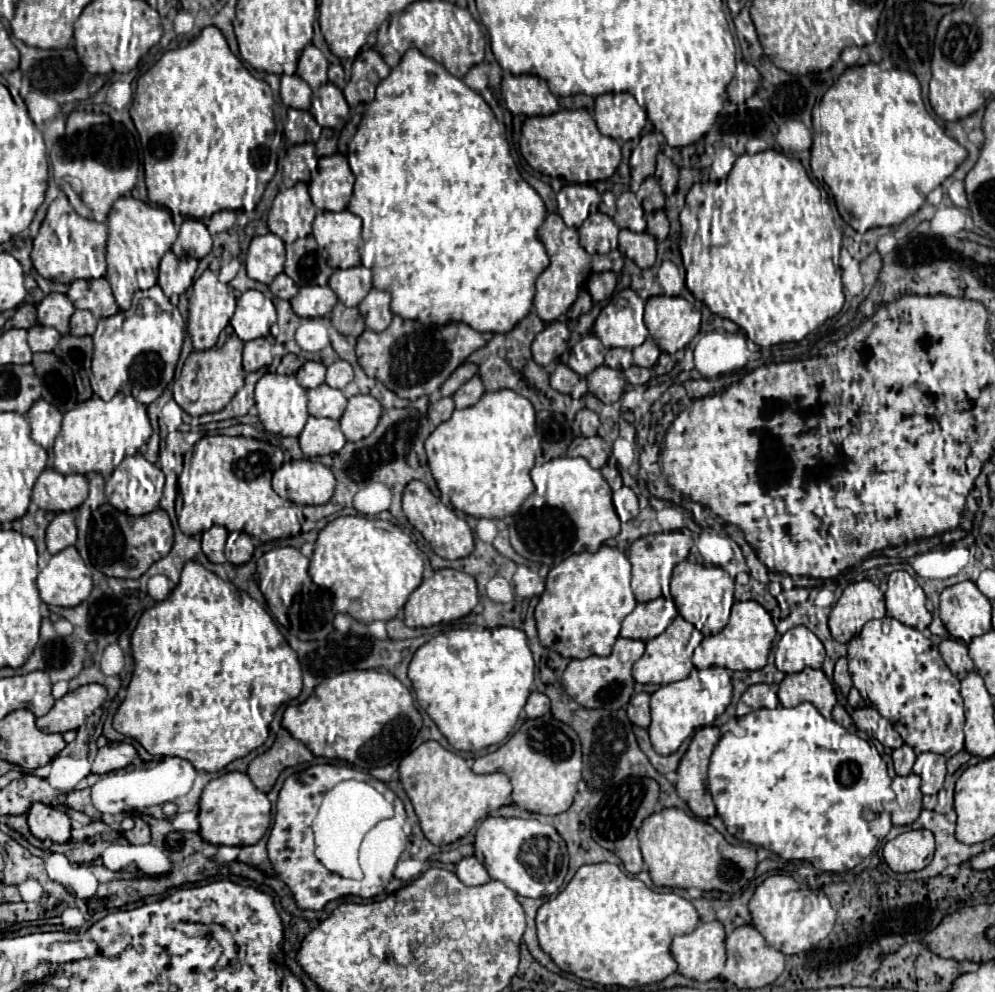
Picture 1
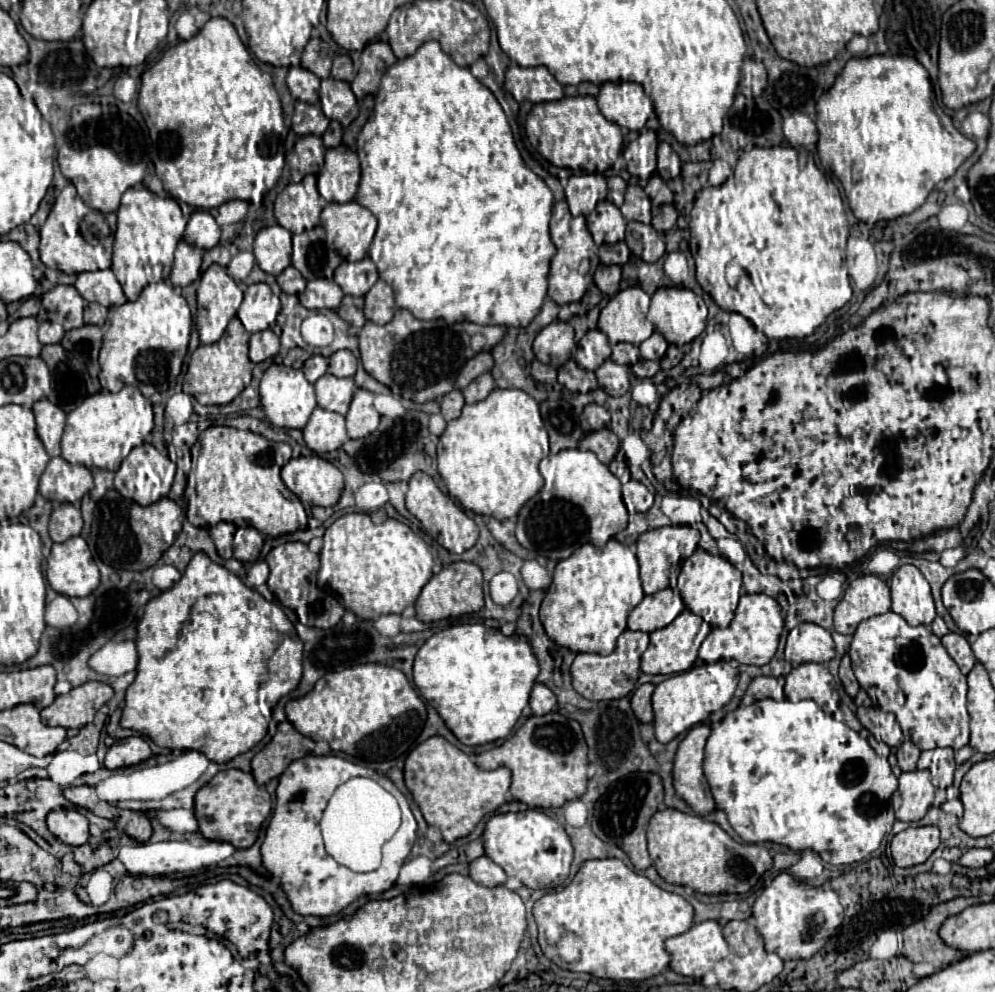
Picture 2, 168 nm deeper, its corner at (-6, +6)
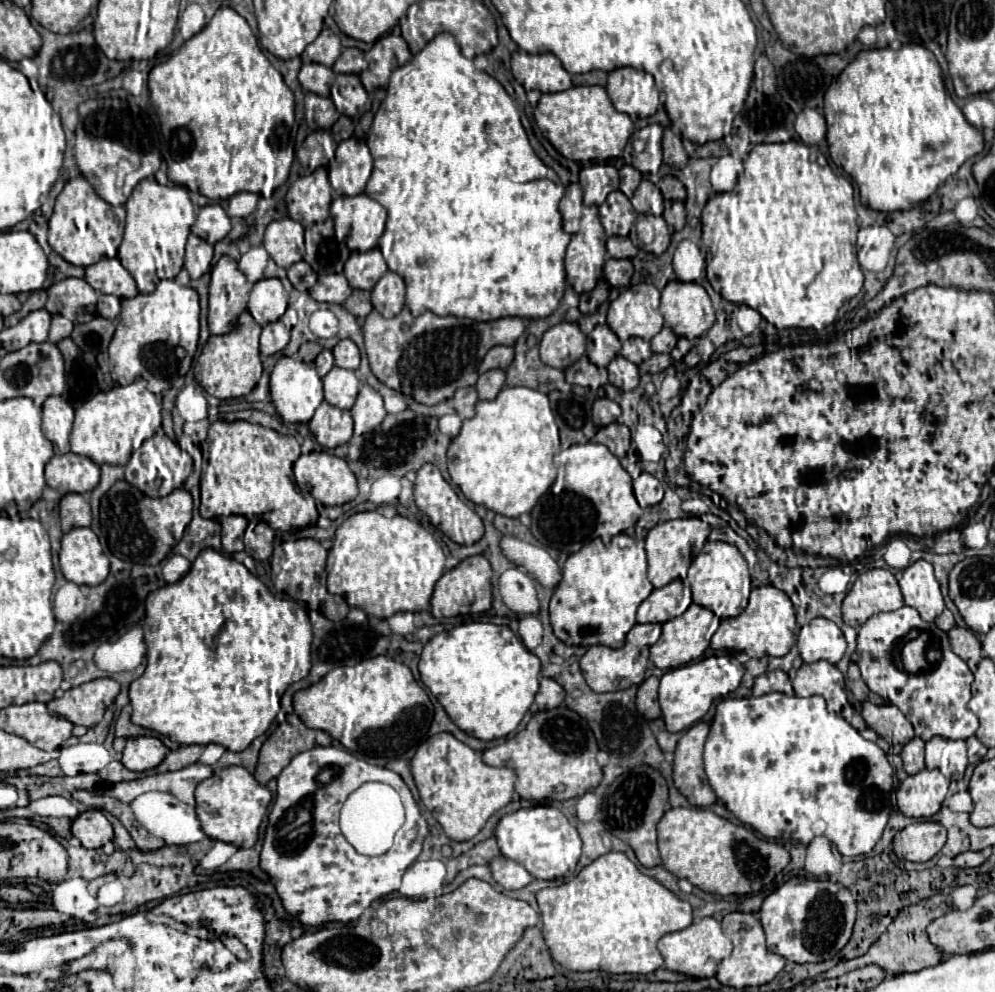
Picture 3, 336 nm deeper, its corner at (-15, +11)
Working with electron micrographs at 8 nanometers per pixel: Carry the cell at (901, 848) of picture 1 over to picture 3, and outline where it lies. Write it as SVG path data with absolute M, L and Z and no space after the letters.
M917 821L901 831L903 857L907 861L927 862L947 841L947 831L943 825L933 821Z

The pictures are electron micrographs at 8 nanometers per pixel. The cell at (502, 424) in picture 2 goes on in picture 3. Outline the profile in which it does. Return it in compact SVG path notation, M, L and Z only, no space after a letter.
M503 387L495 399L479 401L475 409L477 415L463 421L461 433L449 445L447 467L451 481L469 501L485 505L499 515L519 517L523 513L529 513L557 477L553 455L557 451L560 437L547 395L529 387Z

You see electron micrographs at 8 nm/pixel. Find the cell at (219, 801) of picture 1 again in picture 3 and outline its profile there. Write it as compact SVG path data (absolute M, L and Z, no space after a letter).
M227 767L219 773L213 773L207 781L201 781L197 785L195 801L201 829L209 839L247 849L257 843L259 825L271 803L271 793L267 787L259 785L247 769Z

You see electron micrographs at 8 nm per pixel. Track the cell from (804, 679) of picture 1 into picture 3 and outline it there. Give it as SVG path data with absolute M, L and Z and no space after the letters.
M817 661L809 665L803 663L793 679L793 689L797 697L825 697L827 709L831 713L841 713L841 709L847 705L843 675L835 665L827 661Z

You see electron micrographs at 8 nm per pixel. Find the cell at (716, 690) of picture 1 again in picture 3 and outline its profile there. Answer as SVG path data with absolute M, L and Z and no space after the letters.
M713 655L695 661L691 665L669 669L661 677L659 685L659 705L667 731L677 733L689 729L707 713L707 709L713 705L715 699L733 693L739 687L741 677L743 677L743 665L733 655Z

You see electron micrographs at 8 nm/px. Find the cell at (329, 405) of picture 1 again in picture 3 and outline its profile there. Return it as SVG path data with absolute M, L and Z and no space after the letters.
M333 367L323 377L323 389L325 389L325 401L339 407L339 409L351 409L357 393L359 393L359 379L355 371Z

